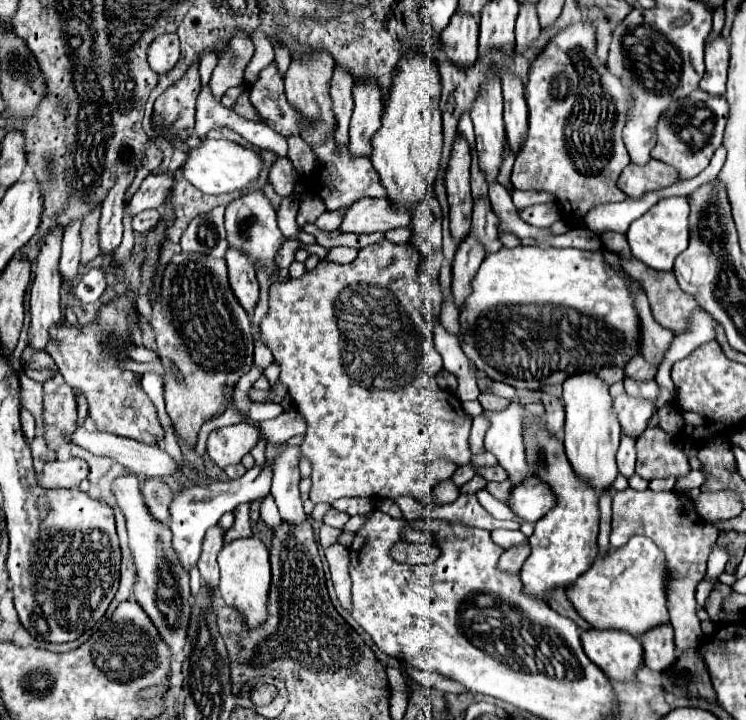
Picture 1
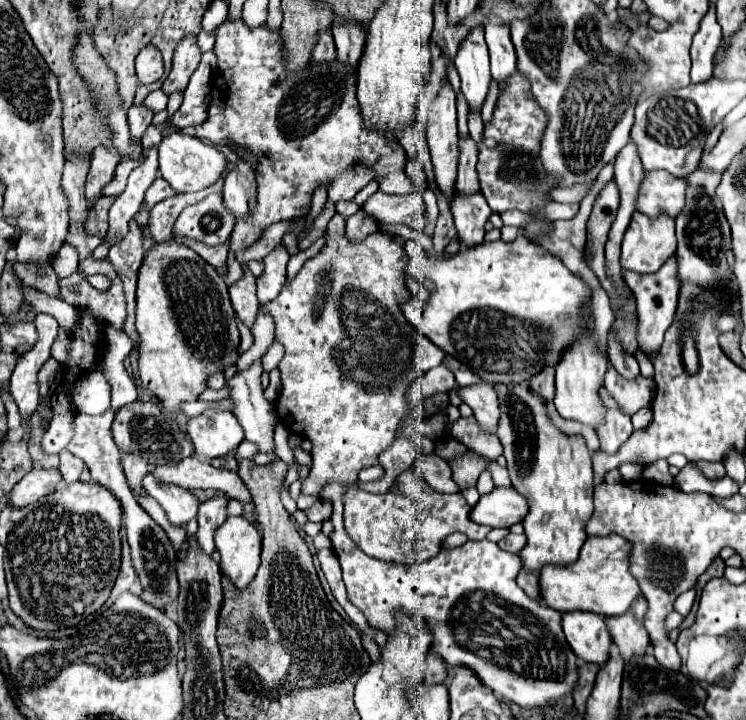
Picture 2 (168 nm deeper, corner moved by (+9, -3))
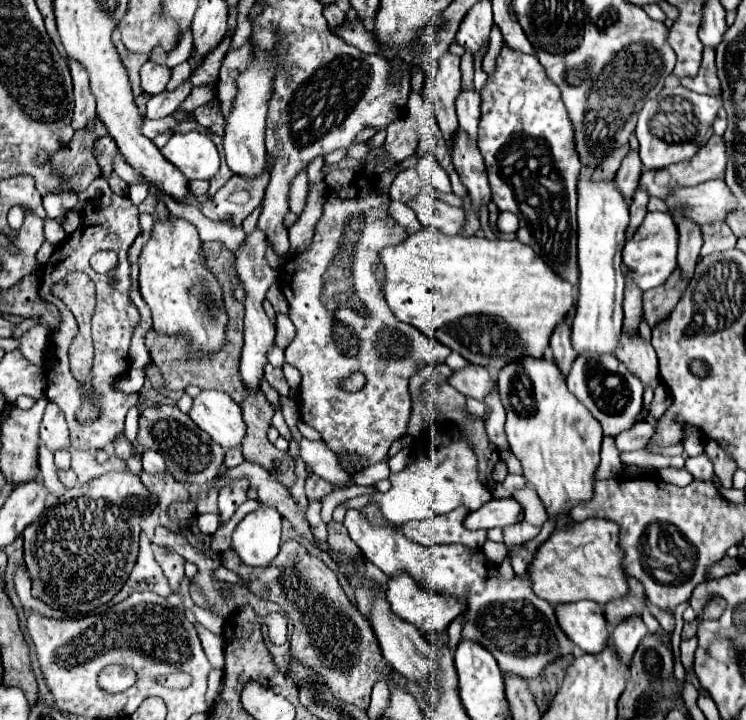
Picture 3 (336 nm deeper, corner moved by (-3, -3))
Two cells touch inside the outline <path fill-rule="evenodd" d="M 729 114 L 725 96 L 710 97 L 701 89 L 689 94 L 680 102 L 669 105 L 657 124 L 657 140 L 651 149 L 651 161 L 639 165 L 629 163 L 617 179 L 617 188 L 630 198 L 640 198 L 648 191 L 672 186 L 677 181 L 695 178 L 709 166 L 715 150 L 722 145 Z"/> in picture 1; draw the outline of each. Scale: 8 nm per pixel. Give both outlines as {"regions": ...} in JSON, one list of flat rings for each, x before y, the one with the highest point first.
{"regions":[[[701,89,695,90,688,98,669,105,669,109,662,114,657,124,657,140,651,149,651,158,674,168,678,181,695,178,709,166,715,150,722,145,728,114,725,96,710,97]],[[654,160,639,165,629,163,617,179,617,188,630,198,640,198,648,191,657,191,672,186,678,181,674,168,660,160]]]}

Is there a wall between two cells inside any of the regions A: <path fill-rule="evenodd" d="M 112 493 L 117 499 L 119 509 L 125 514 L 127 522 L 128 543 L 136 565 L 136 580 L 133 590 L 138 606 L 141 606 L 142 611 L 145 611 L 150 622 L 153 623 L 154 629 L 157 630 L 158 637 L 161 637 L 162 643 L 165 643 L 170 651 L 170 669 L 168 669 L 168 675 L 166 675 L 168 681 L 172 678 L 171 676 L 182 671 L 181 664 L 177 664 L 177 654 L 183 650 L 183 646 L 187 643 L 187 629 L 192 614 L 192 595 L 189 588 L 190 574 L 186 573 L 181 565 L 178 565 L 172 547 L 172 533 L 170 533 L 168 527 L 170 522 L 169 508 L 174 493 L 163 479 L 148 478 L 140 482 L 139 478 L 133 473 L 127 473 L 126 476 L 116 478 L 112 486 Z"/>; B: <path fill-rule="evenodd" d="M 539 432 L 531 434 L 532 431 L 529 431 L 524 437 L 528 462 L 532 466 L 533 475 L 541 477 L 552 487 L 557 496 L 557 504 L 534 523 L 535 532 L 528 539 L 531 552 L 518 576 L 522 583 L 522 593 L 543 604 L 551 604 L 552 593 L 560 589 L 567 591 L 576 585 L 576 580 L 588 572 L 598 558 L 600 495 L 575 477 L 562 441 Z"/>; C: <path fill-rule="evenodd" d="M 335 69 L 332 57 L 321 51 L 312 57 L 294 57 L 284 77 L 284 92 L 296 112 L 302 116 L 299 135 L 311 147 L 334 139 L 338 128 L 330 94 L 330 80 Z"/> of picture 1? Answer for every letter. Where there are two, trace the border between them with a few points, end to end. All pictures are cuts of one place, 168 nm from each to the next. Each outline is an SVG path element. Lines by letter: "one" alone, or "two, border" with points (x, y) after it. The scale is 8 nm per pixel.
A: two, border (140, 482), (141, 496), (145, 509), (156, 521), (167, 525)
B: one
C: one

